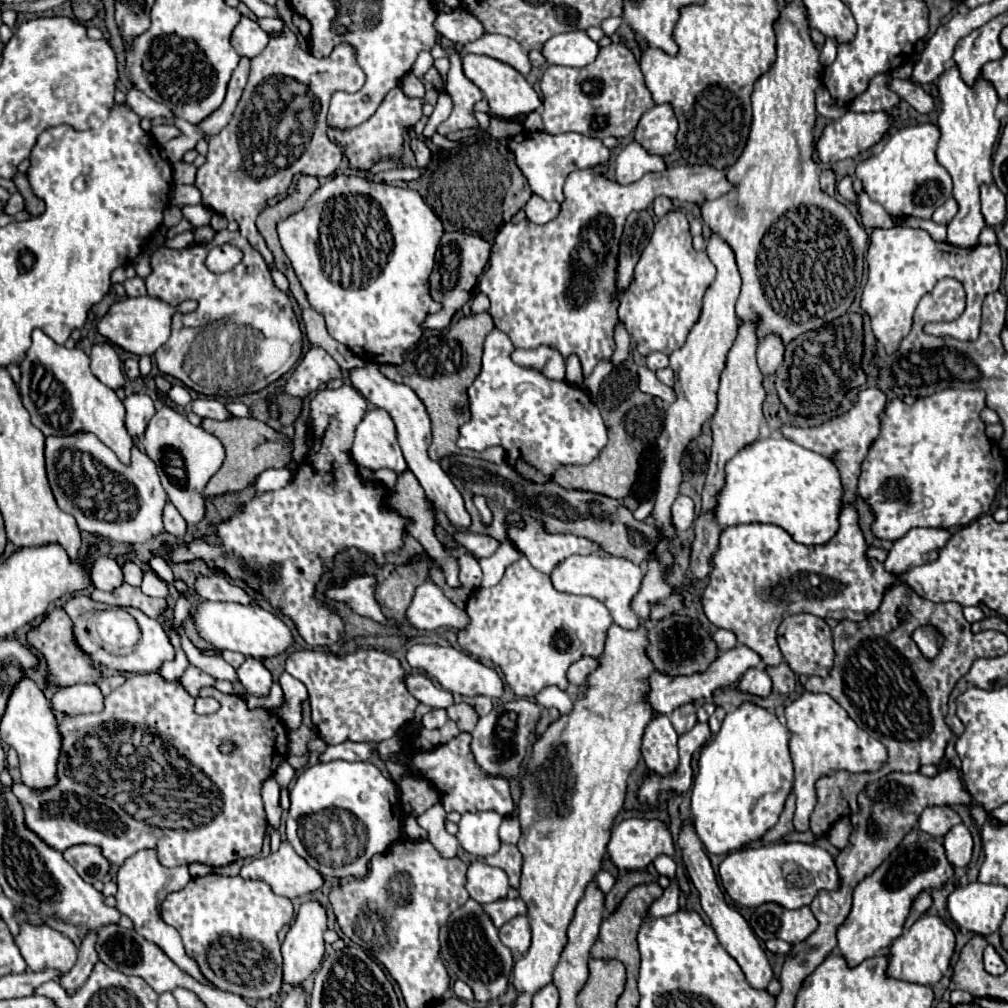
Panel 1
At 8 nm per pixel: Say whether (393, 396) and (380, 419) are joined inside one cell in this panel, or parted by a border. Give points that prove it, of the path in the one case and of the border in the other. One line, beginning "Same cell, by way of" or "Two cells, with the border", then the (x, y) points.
Two cells, with the border (372, 407), (386, 410), (392, 417), (396, 425), (398, 444), (400, 445), (408, 470)

